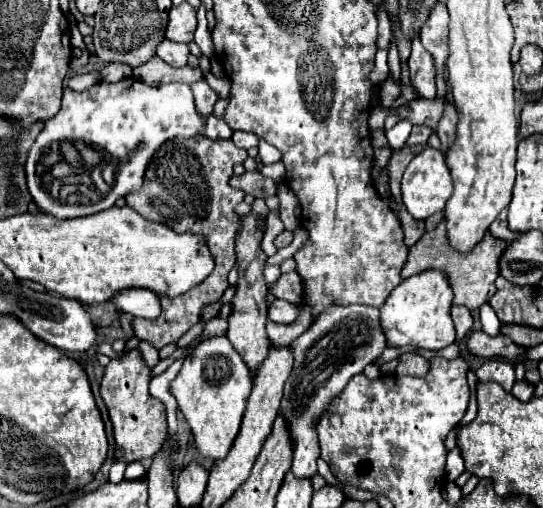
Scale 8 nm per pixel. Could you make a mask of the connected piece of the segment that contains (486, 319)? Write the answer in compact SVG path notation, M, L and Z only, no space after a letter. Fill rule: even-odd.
M484 304L480 308L480 322L482 322L482 330L490 336L498 336L500 334L500 322L492 310L490 304Z

